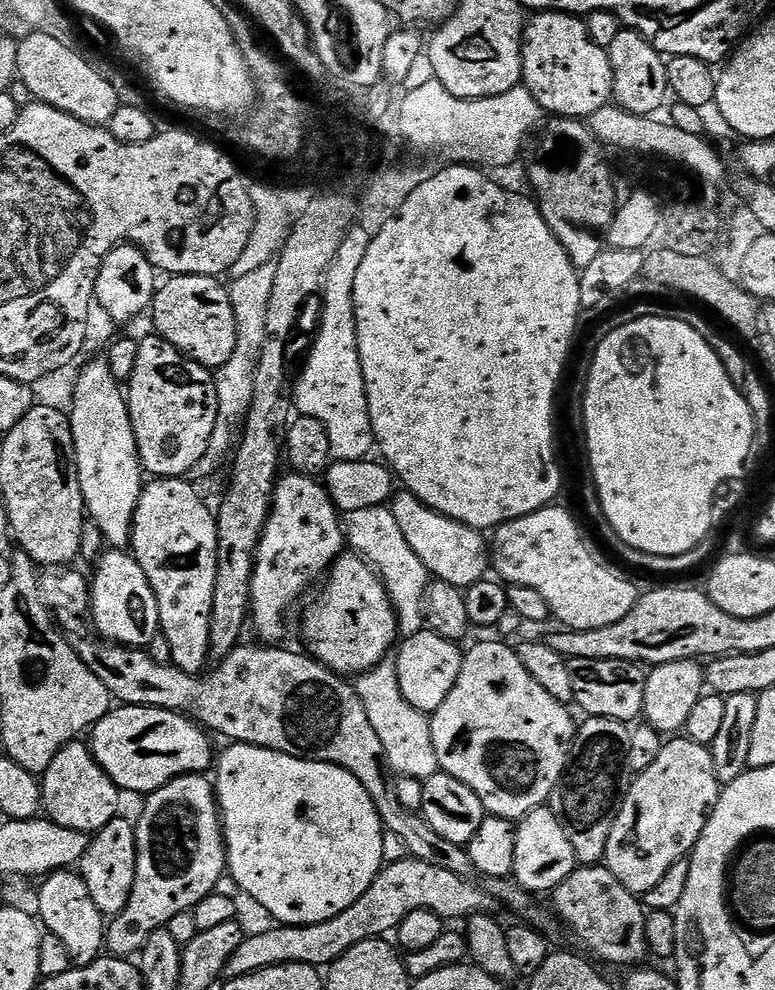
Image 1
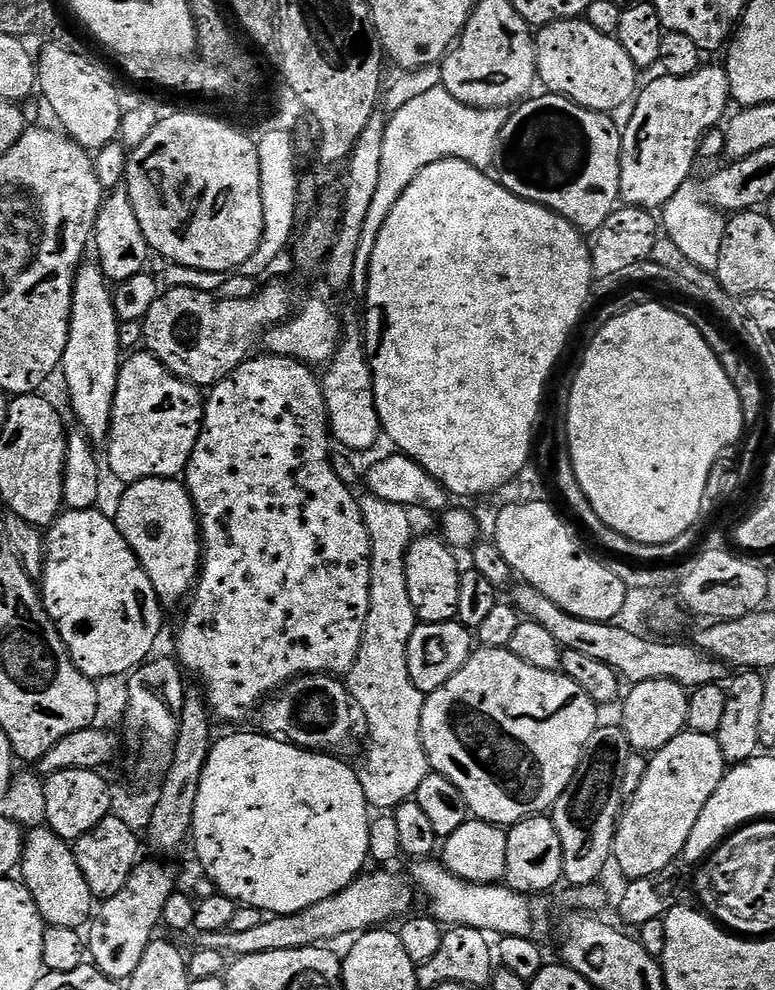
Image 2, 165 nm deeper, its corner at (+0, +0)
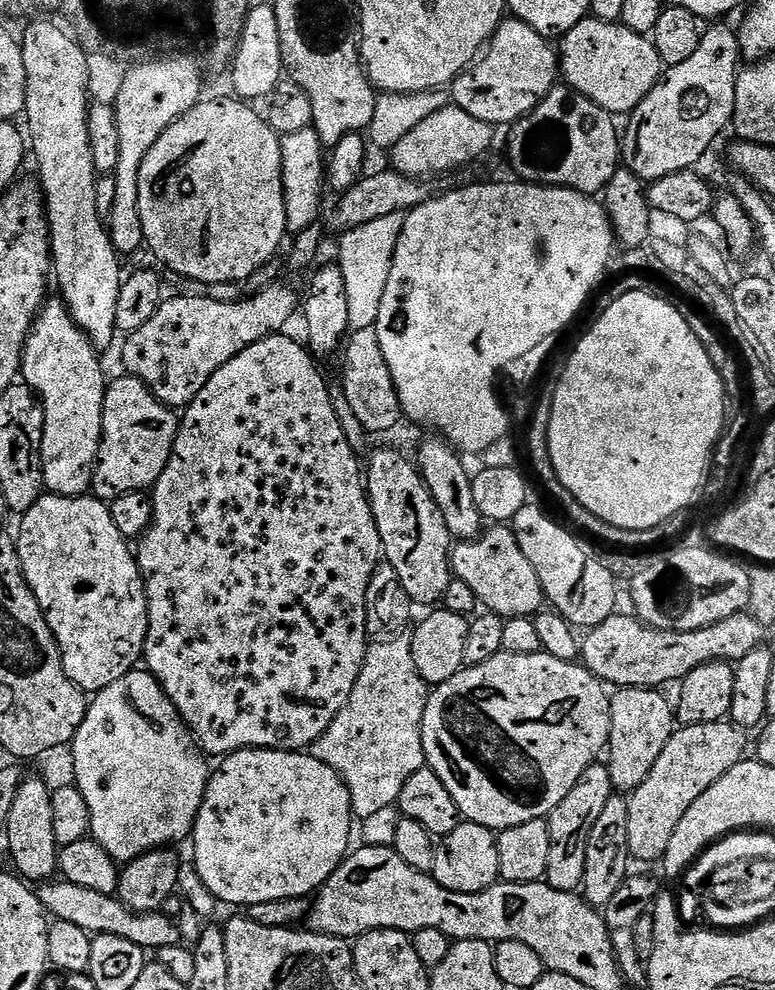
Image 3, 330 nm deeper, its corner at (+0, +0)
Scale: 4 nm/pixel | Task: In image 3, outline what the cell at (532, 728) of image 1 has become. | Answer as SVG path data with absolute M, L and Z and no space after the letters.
M546 651L534 654L514 654L513 652L499 652L490 662L482 662L482 666L461 668L454 678L435 685L431 689L426 702L426 714L422 718L422 746L427 767L431 768L438 778L442 778L442 786L450 790L454 802L458 806L461 817L467 823L486 826L497 833L505 832L507 828L522 826L522 822L543 820L574 790L574 782L582 778L582 774L592 764L601 759L602 753L607 749L610 738L610 692L595 674L589 672L583 663L571 660L559 660Z

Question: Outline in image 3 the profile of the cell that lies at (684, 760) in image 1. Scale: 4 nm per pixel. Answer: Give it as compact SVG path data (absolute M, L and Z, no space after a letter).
M727 719L719 720L713 724L686 724L677 727L675 731L673 731L670 742L666 742L662 754L658 754L658 758L654 762L650 774L634 789L631 795L627 797L628 825L626 826L626 834L628 835L628 850L635 859L654 862L654 860L659 861L663 858L666 854L666 850L670 846L670 838L674 838L674 830L678 830L678 822L682 822L682 818L686 818L686 810L690 810L690 806L694 806L694 802L698 802L698 798L702 798L702 794L706 794L706 790L710 790L710 786L714 786L714 782L718 782L718 778L722 778L736 764L745 759L746 752L744 752L744 747L747 746L748 740L744 736L747 736L745 729L739 728L738 725L729 722Z

